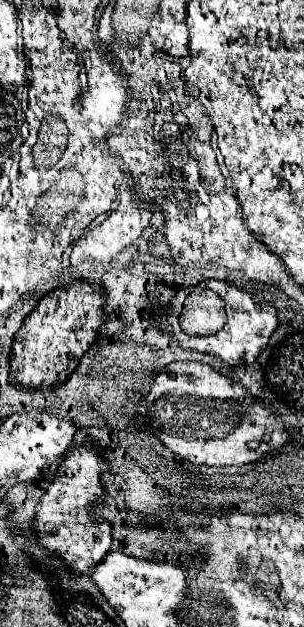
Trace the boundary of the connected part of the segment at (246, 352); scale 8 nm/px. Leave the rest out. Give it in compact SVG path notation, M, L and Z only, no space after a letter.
M208 280L206 282L206 288L218 292L222 296L228 322L224 324L224 328L218 334L208 336L208 338L190 338L190 340L186 340L186 344L180 344L180 346L186 348L186 350L196 350L196 352L218 356L220 360L224 360L230 366L240 366L240 362L242 364L252 364L256 360L258 352L262 348L266 348L272 332L278 326L276 308L272 304L268 304L266 300L262 300L260 296L242 292L242 290L238 290L236 286L232 286L228 282Z

